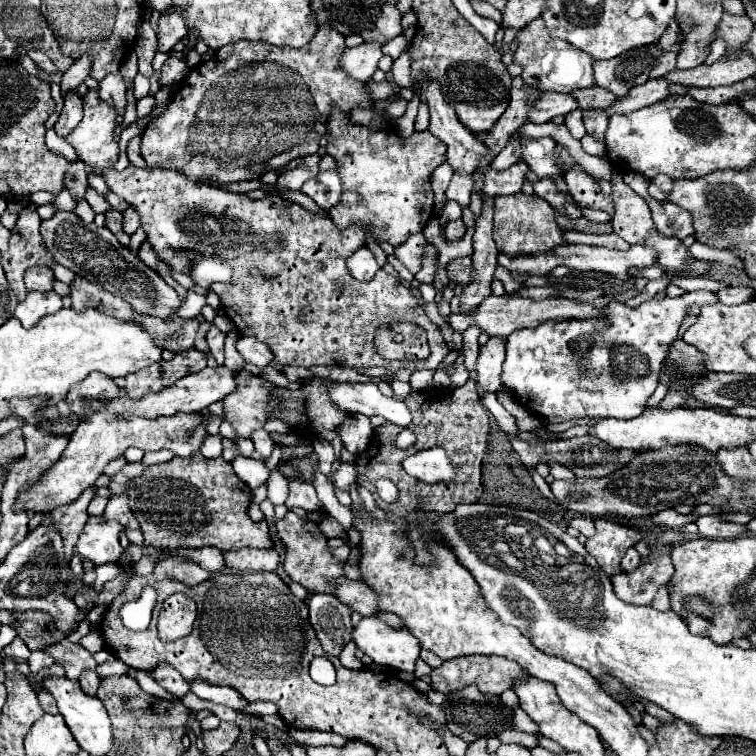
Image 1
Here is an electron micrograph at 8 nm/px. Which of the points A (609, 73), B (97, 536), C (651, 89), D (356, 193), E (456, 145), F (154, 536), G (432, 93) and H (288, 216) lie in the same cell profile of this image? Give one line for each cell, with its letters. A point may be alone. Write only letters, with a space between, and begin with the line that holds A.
A
B
C
D
E G
F
H

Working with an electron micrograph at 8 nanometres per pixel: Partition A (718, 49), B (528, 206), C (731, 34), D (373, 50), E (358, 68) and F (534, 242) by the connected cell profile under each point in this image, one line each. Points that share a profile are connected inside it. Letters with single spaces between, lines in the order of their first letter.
A
B F
C
D E

